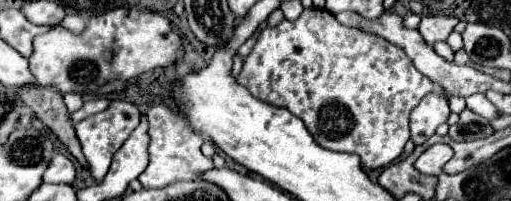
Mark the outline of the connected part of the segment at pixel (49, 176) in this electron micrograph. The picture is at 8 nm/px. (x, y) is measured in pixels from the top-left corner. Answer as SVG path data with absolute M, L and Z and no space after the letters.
M56 153L52 157L52 163L50 167L46 169L44 173L44 183L54 183L54 185L72 185L74 179L76 179L76 169L74 169L74 163L64 157L62 153Z

